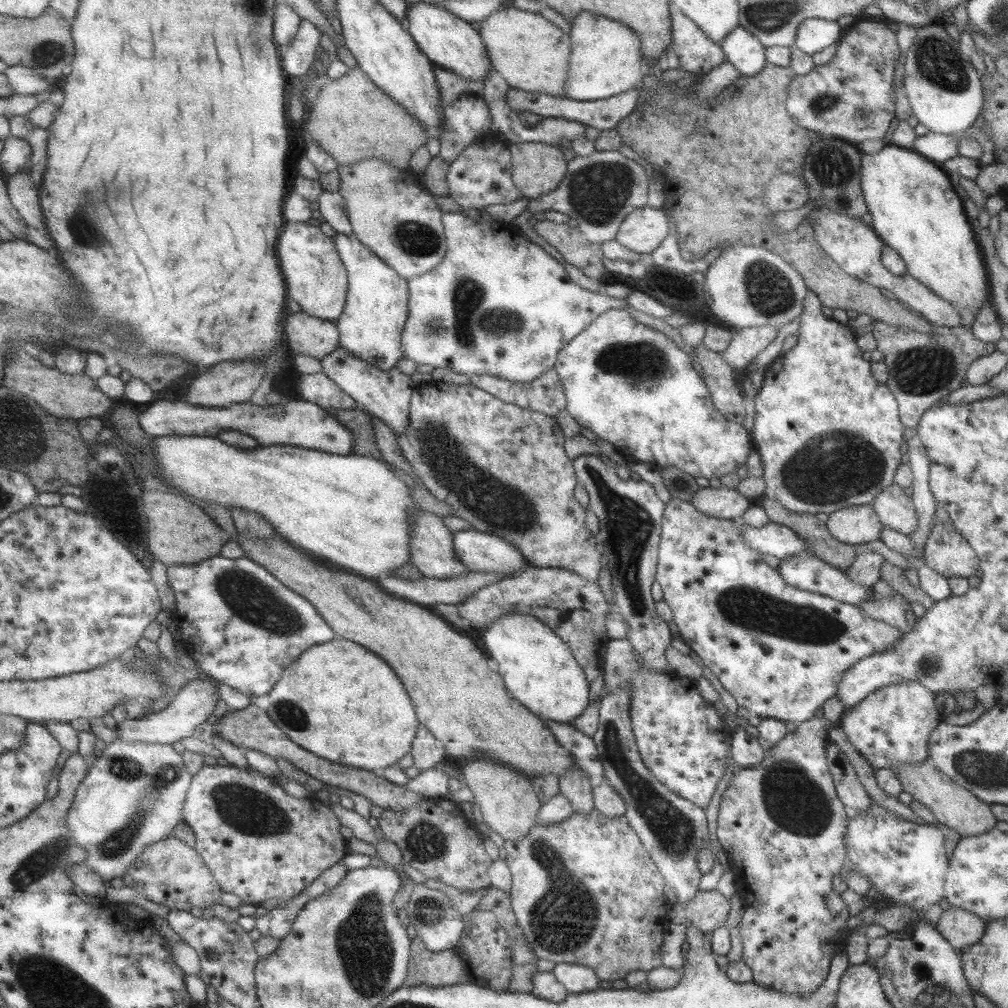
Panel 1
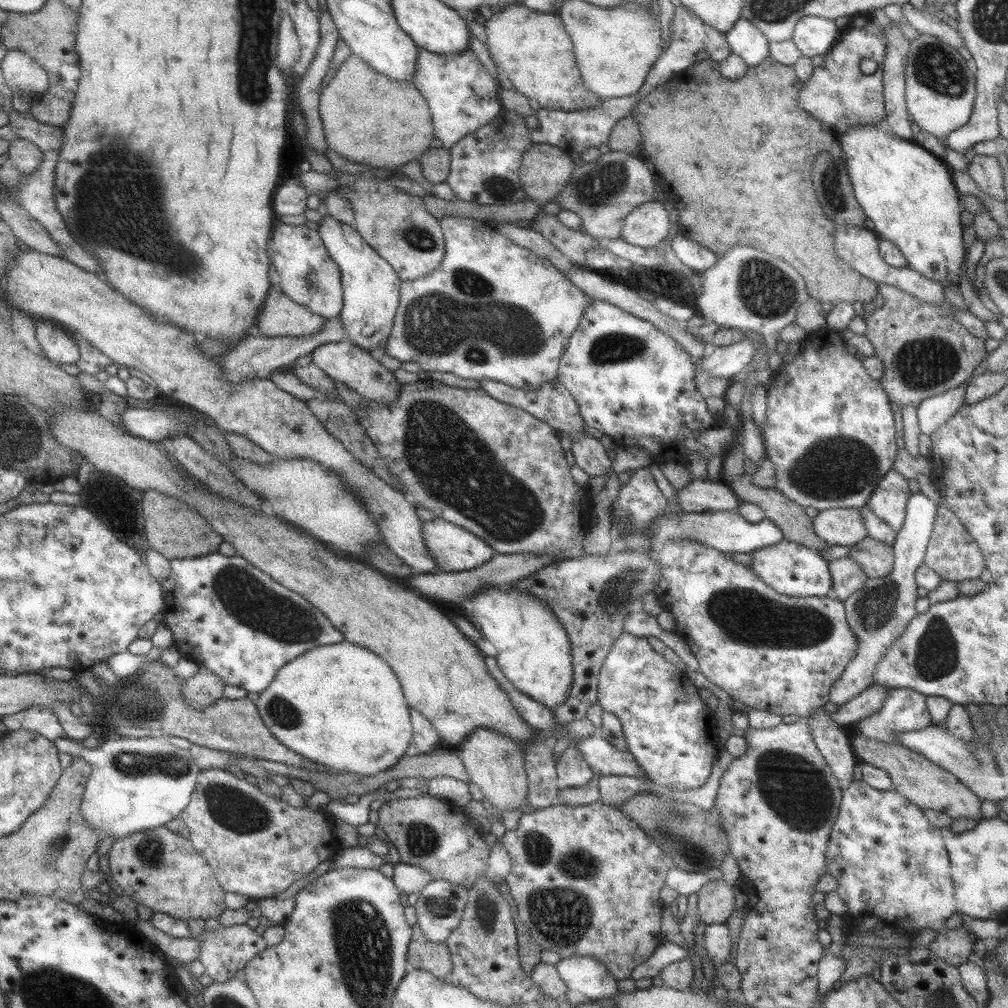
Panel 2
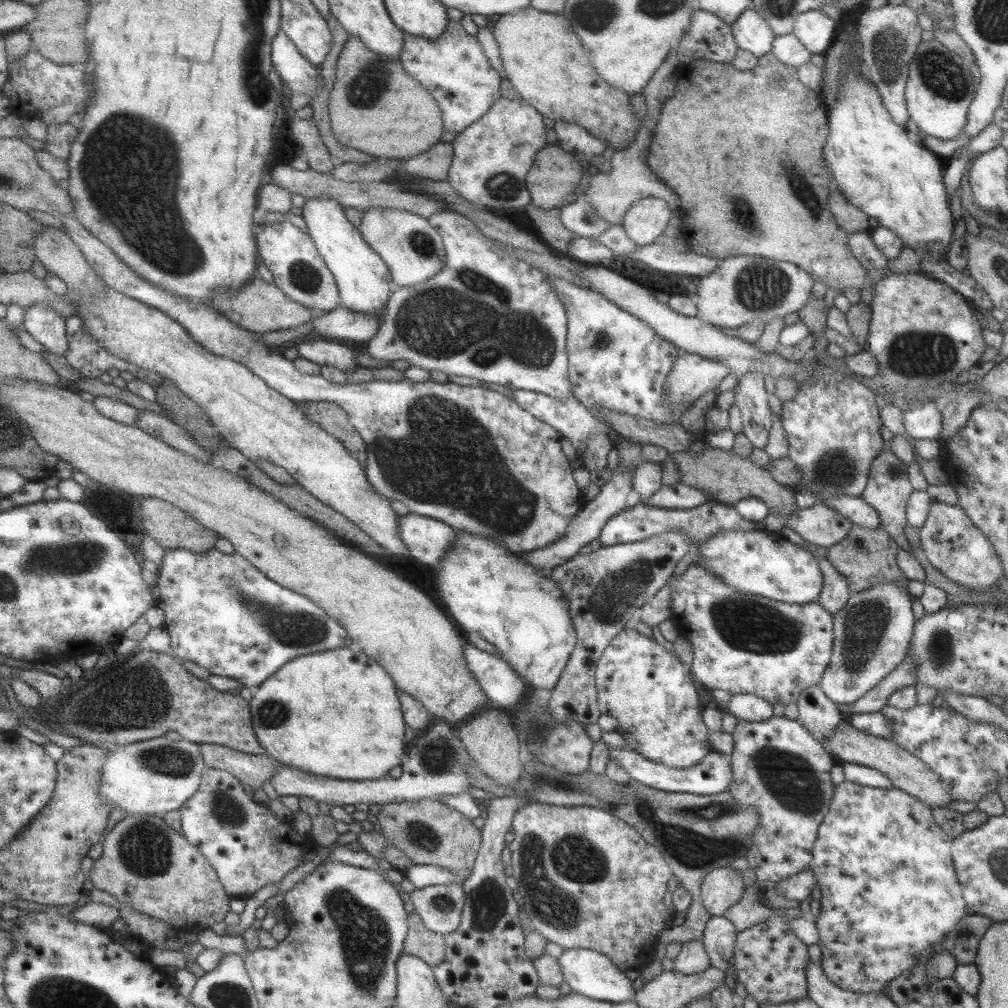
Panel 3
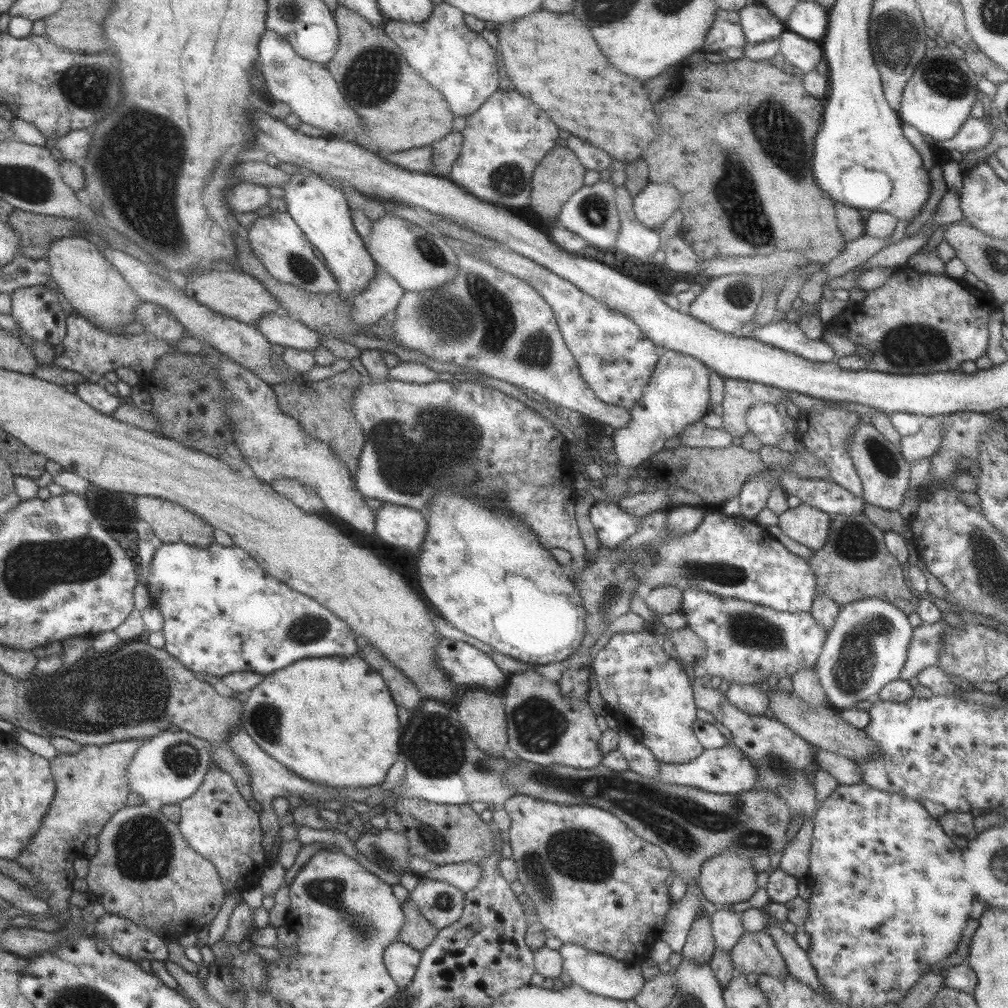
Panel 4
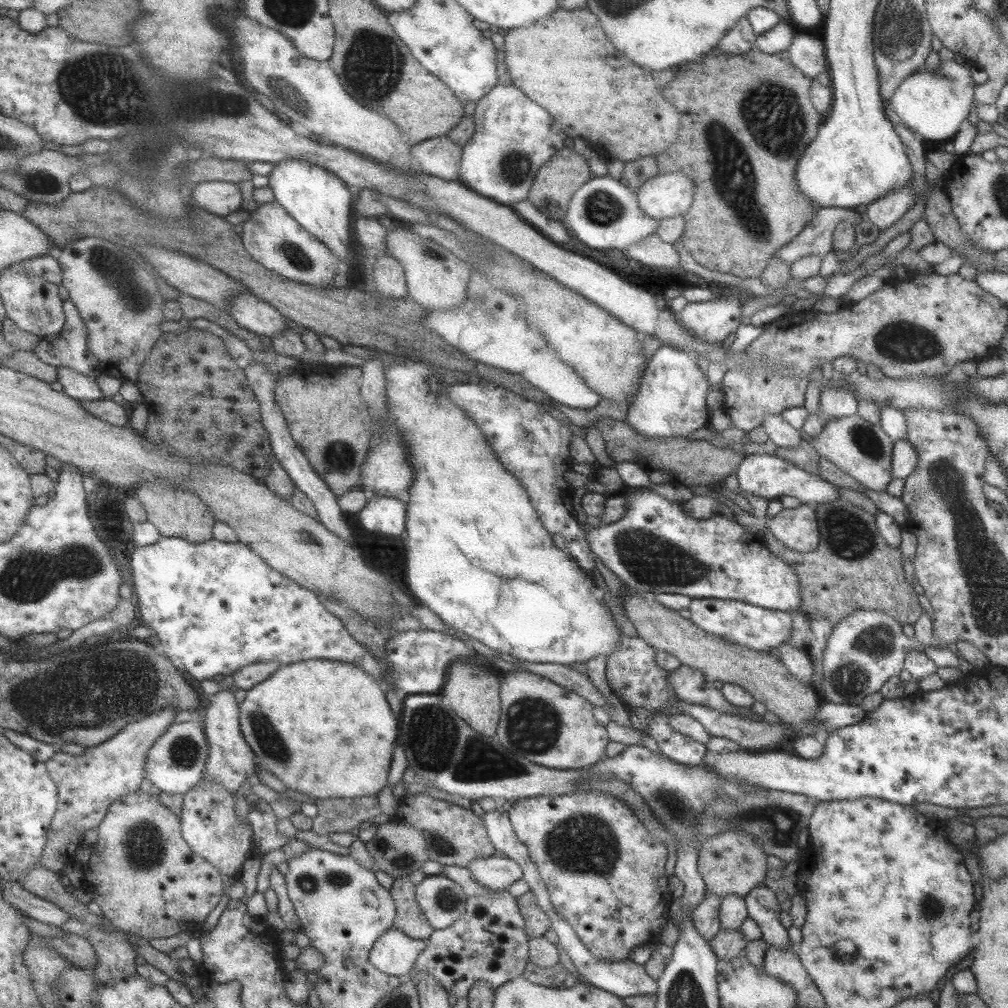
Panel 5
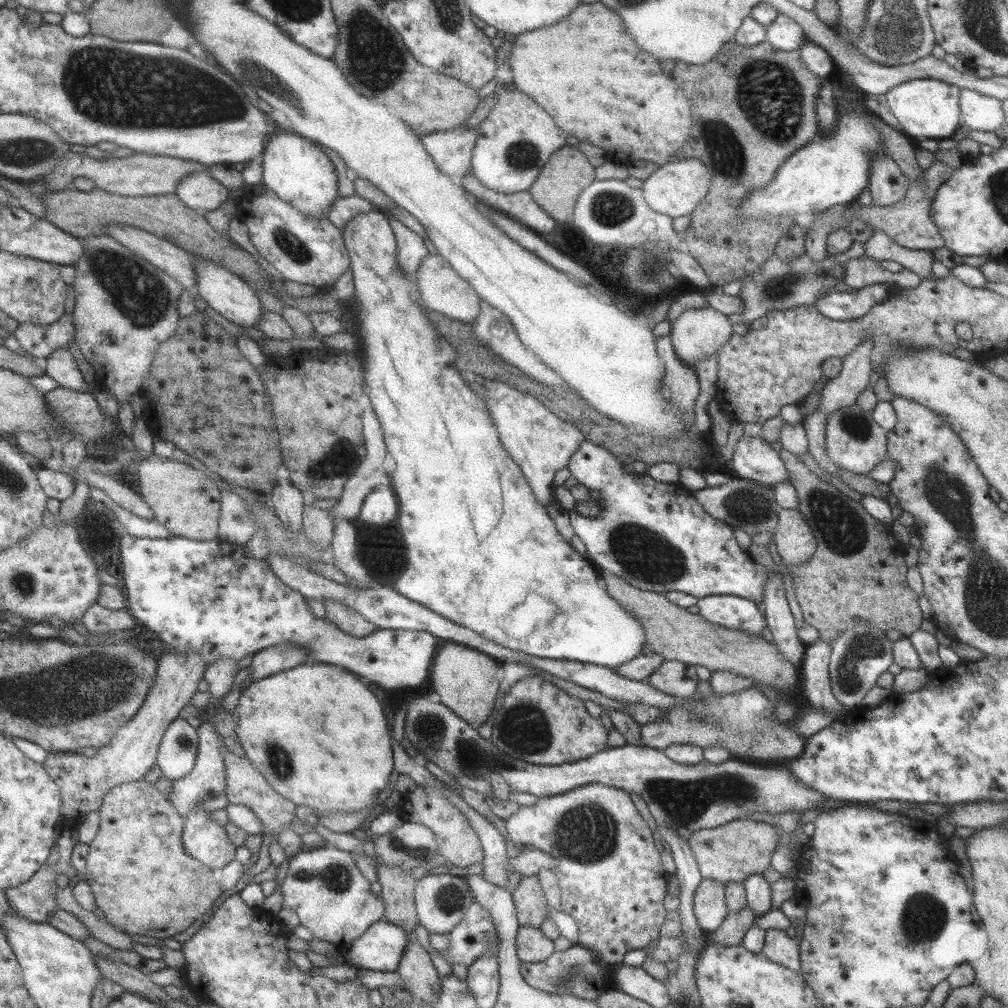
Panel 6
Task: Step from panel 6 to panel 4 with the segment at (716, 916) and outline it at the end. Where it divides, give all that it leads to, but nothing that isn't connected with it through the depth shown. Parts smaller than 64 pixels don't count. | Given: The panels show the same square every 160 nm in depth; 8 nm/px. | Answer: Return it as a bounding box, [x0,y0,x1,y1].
[682,913,716,963]

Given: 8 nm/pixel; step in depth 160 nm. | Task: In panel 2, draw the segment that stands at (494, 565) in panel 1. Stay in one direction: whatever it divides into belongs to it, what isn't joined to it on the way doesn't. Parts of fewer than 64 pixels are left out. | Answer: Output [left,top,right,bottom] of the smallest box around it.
[420,517,495,572]

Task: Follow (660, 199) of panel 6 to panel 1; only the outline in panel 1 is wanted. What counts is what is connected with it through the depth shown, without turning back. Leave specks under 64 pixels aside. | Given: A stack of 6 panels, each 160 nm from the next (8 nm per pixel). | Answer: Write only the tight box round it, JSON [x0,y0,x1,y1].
[614,206,668,254]

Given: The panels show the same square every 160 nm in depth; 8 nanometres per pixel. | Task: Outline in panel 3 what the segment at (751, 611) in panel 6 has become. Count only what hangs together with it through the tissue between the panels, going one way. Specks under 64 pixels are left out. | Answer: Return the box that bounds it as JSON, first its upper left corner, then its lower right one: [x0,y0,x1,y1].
[667,564,832,706]

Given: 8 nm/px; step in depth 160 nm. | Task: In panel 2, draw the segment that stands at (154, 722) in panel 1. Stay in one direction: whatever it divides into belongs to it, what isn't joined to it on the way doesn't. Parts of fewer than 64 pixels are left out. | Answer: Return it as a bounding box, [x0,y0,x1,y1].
[179,666,223,710]

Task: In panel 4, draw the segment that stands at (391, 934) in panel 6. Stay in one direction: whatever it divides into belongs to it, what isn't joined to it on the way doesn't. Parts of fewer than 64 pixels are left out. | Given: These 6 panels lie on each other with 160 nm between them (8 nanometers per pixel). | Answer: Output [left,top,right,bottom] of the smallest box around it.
[382,940,420,988]

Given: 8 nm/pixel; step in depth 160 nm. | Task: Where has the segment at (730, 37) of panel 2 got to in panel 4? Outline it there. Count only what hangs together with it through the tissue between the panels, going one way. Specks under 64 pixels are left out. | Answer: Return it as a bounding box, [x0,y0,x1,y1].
[737,3,785,43]

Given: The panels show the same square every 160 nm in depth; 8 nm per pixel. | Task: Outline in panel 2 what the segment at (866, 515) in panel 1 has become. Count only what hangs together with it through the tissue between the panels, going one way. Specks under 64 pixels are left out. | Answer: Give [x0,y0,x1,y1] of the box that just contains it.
[812,508,867,546]

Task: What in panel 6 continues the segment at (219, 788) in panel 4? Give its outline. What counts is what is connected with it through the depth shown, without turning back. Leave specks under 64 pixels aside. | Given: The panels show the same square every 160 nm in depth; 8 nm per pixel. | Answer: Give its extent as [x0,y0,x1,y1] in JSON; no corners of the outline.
[182,808,236,870]

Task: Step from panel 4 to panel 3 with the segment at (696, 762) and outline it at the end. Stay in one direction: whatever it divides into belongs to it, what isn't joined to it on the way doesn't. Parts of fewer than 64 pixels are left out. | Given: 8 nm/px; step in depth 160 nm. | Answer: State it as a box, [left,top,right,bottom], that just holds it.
[608,748,732,794]

